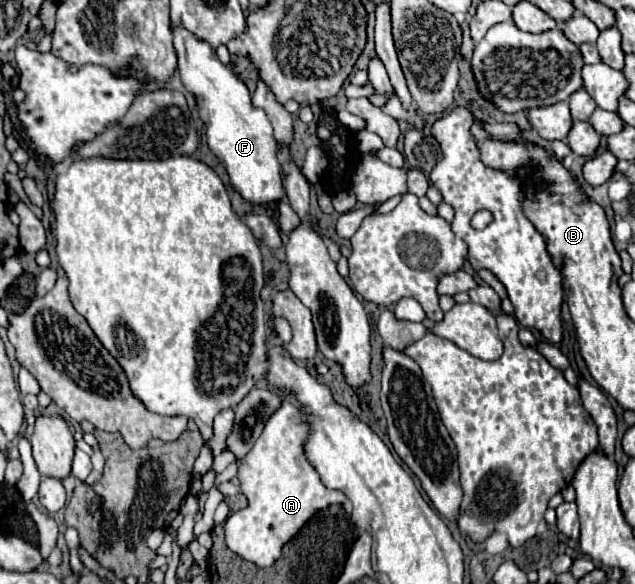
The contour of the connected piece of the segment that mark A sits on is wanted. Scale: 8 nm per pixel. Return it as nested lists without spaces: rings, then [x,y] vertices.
[[[284,400],[280,410],[266,422],[262,436],[244,456],[244,464],[238,470],[240,490],[248,498],[248,506],[226,519],[226,546],[256,566],[272,566],[280,558],[282,546],[292,540],[316,512],[346,502],[344,494],[328,490],[320,482],[320,474],[316,474],[316,468],[308,462],[304,446],[310,434],[312,426],[304,422],[304,410]]]

